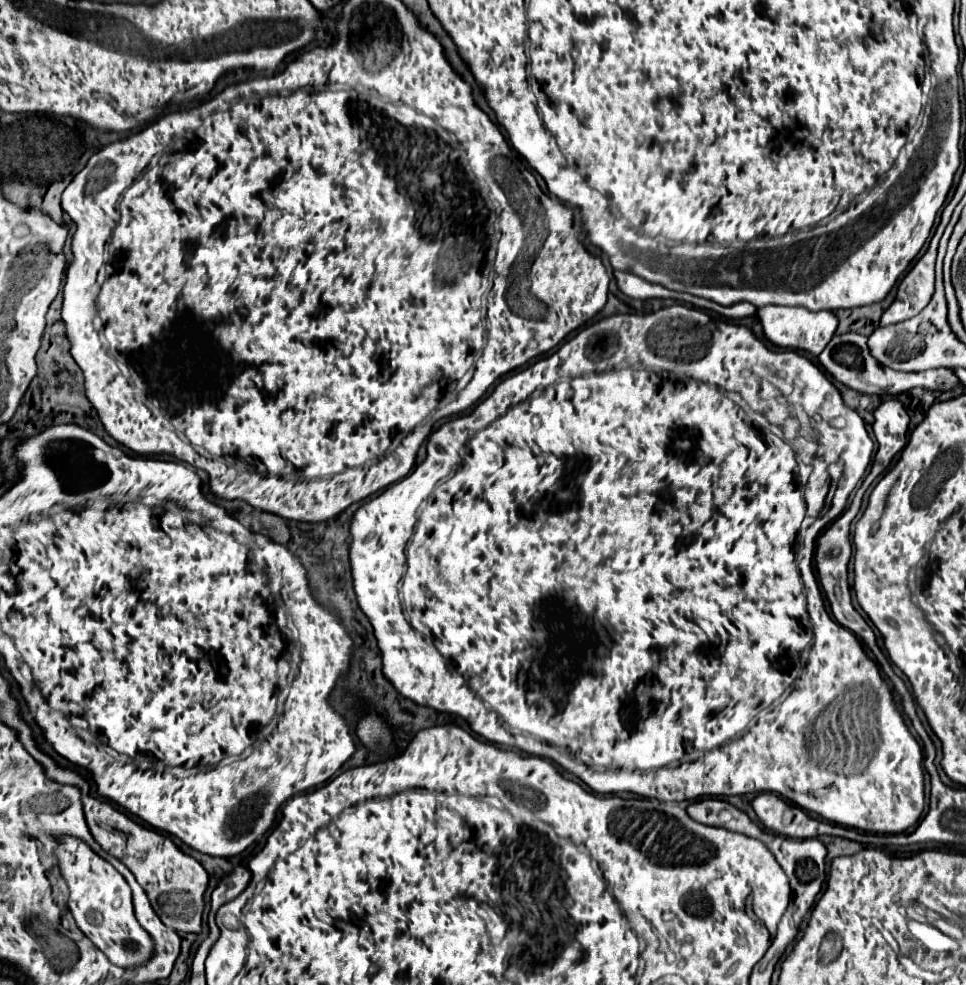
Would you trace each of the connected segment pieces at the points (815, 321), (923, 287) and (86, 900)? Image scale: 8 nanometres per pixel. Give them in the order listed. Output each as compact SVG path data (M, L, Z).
M763 306L757 310L757 318L763 326L765 338L771 344L775 344L779 348L803 350L803 352L809 352L813 356L819 356L823 352L823 348L833 338L837 324L839 324L839 320L833 312L829 312L829 310L811 312L803 306Z
M931 240L927 252L901 278L893 304L881 316L881 326L909 320L929 304L935 284L935 256L937 240Z
M59 838L57 842L57 866L69 884L69 910L81 932L117 966L127 968L145 962L153 952L153 940L135 920L131 888L125 878L77 838Z

